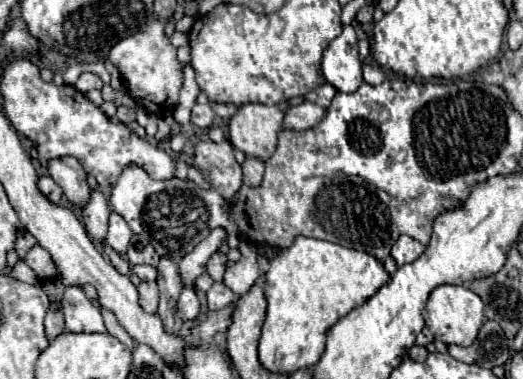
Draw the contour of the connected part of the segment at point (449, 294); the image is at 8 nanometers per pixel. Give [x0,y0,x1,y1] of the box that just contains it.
[424,284,484,346]

